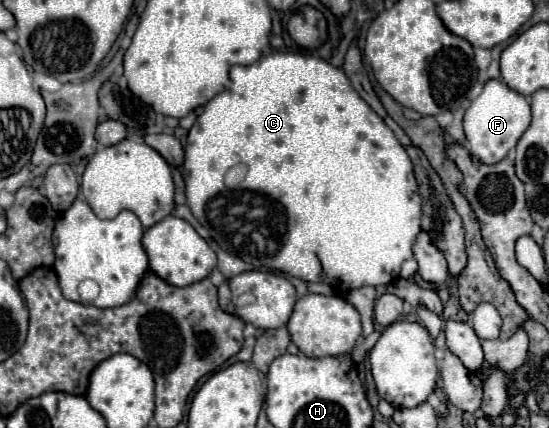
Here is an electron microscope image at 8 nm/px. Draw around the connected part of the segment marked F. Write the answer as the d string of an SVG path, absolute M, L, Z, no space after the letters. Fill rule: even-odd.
M489 80L483 92L471 102L465 112L465 138L469 144L469 152L479 158L483 164L501 162L511 148L515 148L517 140L523 136L531 122L531 108L523 94L511 90L501 80Z

